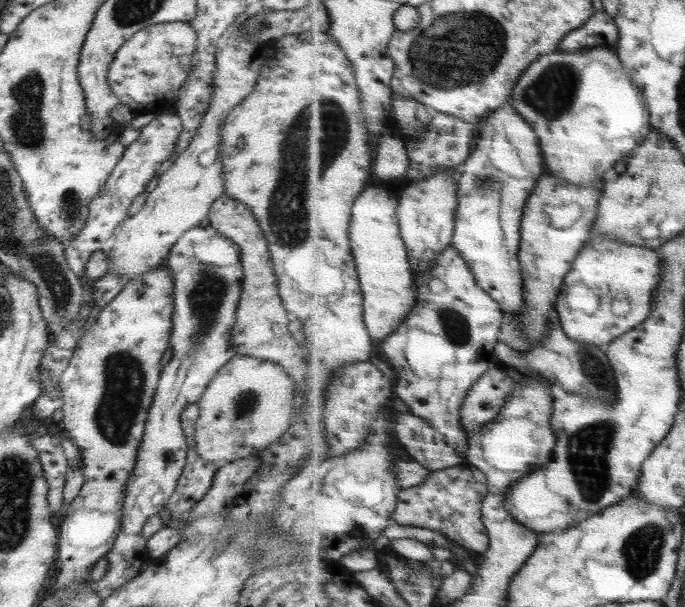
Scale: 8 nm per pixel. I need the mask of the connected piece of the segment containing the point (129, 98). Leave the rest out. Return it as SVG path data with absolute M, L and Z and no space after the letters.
M183 22L158 23L133 34L113 56L108 65L108 86L117 96L120 104L128 106L137 115L152 113L158 115L174 107L177 102L178 91L187 81L192 70L197 47L196 31Z

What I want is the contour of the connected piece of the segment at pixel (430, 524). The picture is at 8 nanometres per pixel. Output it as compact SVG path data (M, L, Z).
M474 464L445 468L436 471L426 484L402 489L399 506L395 508L395 521L404 526L424 526L442 532L456 544L478 556L491 548L491 536L484 522L484 501L489 495L489 479L481 468Z

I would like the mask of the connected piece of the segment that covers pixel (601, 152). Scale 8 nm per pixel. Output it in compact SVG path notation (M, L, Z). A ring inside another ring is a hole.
M602 46L588 52L560 50L539 58L524 72L510 97L511 104L515 104L539 133L549 170L572 184L584 186L603 180L612 168L617 168L621 160L634 156L635 150L650 136L644 134L644 130L650 128L650 132L653 131L648 100L644 99L644 92L636 86L628 69L624 68L624 57L619 55L616 48Z

